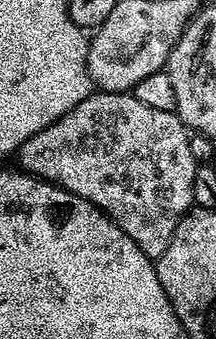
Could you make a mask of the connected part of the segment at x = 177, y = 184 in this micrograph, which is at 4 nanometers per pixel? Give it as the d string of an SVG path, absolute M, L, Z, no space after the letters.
M92 92L84 100L80 100L80 104L76 104L74 110L69 110L64 116L60 116L55 122L48 124L48 128L36 132L28 140L24 140L24 144L19 146L16 151L16 159L18 158L19 162L17 165L25 173L33 174L35 178L43 178L46 182L54 183L55 186L62 186L68 192L91 202L96 209L103 210L132 240L132 244L136 244L136 248L140 248L140 252L144 252L152 260L156 260L164 252L164 248L168 248L168 240L172 240L172 232L176 232L176 224L180 224L182 217L194 206L192 180L196 176L199 162L188 149L189 139L190 134L186 125L178 119L178 115L173 110L148 108L148 104L140 104L140 100L136 100L133 93L130 92L121 94Z

